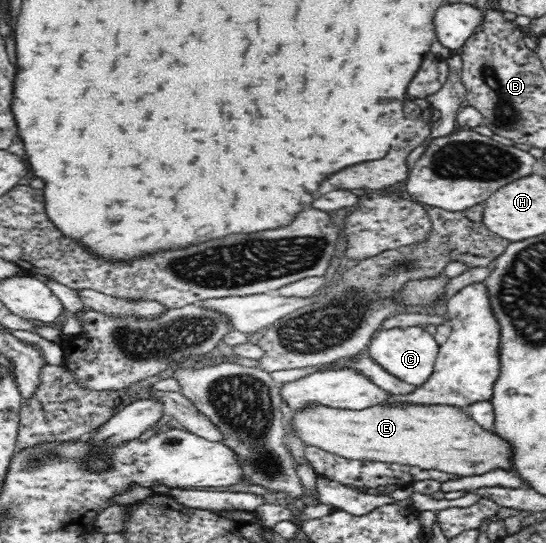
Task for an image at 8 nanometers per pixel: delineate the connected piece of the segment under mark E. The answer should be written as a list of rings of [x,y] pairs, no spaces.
[[[382,403],[370,408],[364,408],[360,410],[340,410],[339,408],[330,408],[328,406],[321,406],[321,404],[305,405],[304,410],[300,412],[292,411],[292,429],[296,433],[296,437],[300,441],[304,441],[304,446],[314,445],[318,446],[326,452],[336,454],[338,456],[350,459],[350,460],[369,460],[378,461],[384,463],[396,463],[402,465],[408,465],[413,467],[420,467],[424,470],[430,471],[442,471],[448,474],[462,476],[478,476],[478,474],[486,474],[492,470],[507,470],[514,473],[514,465],[512,465],[512,443],[502,439],[500,435],[494,433],[492,430],[485,430],[482,426],[478,425],[467,411],[462,411],[454,406],[448,406],[447,404],[387,404]]]

